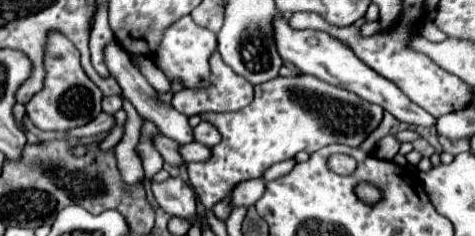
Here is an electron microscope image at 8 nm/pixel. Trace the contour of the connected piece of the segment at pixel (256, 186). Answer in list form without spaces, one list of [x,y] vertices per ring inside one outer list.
[[[250,179],[250,181],[242,181],[240,185],[236,185],[234,193],[232,193],[232,205],[254,205],[260,195],[264,193],[264,181],[262,179]]]

